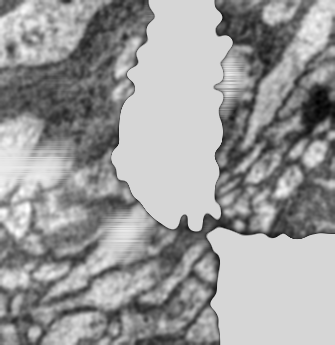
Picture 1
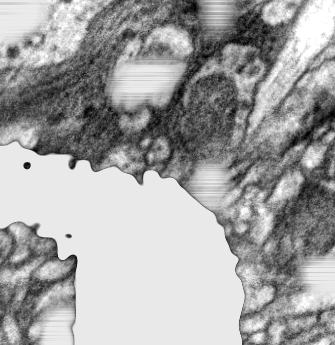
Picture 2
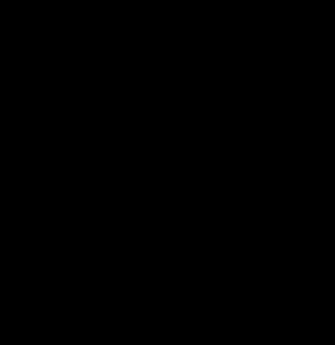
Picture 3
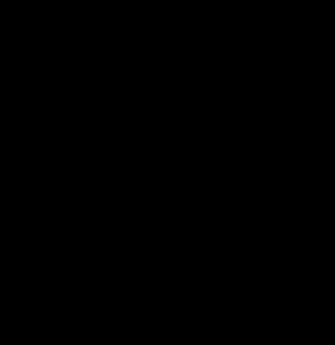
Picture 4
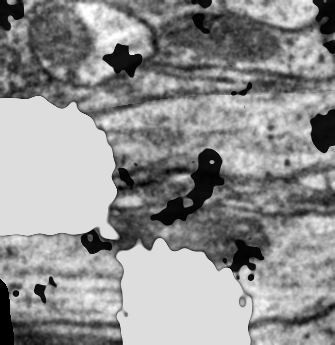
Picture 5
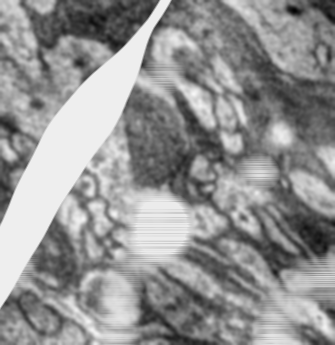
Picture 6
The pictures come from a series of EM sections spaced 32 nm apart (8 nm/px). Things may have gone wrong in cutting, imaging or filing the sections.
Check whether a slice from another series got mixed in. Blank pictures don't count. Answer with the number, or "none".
5

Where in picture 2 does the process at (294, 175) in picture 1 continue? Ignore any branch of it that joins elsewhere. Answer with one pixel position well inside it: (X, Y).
(288, 187)

